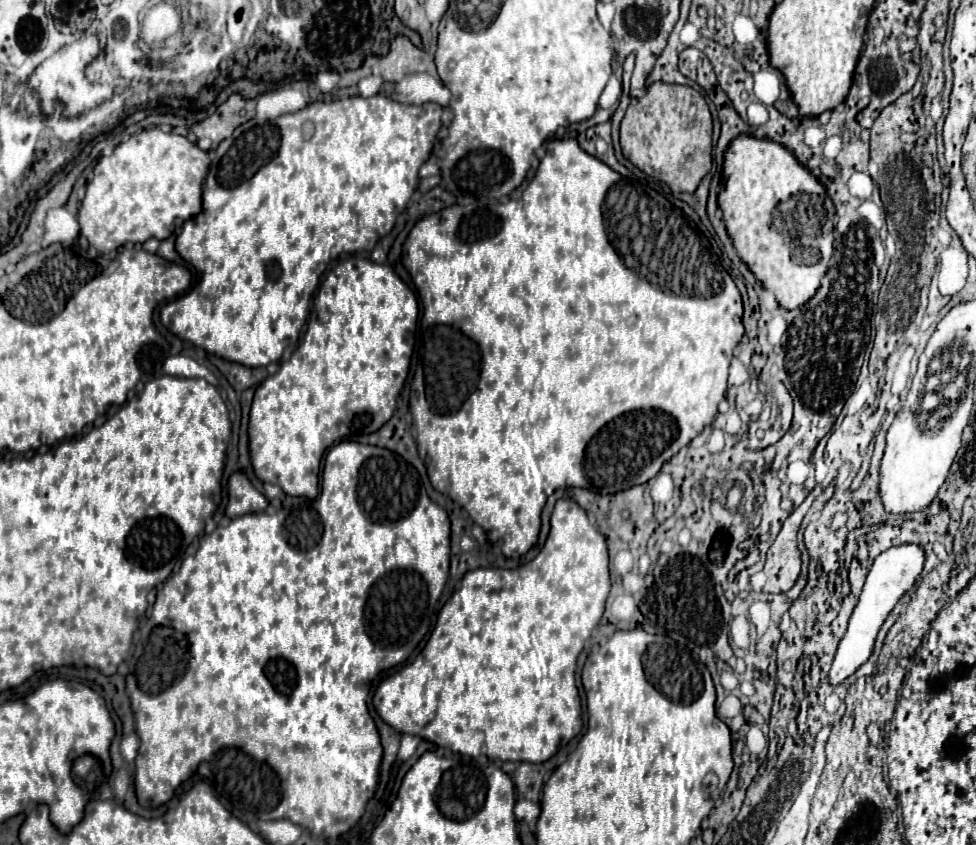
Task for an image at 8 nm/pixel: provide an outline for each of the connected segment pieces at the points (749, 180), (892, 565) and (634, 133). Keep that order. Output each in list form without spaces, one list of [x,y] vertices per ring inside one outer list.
[[[748,134],[738,136],[728,146],[724,154],[724,178],[726,182],[724,190],[718,194],[718,206],[724,212],[724,224],[738,256],[748,264],[761,285],[774,292],[782,308],[794,310],[804,306],[820,288],[820,280],[828,270],[828,258],[834,254],[834,228],[826,228],[826,234],[822,234],[822,228],[830,226],[826,188],[796,160],[788,148],[774,140],[754,138]]]
[[[900,544],[900,546],[892,546],[888,550],[884,550],[880,556],[876,556],[868,576],[866,576],[866,584],[862,588],[860,600],[850,616],[848,622],[848,630],[838,646],[838,652],[834,656],[832,668],[830,668],[830,684],[838,686],[842,684],[846,678],[850,678],[862,664],[868,662],[872,648],[874,648],[874,640],[878,636],[878,630],[882,628],[884,620],[888,618],[888,614],[892,612],[892,608],[898,604],[898,600],[916,584],[916,578],[920,576],[922,568],[926,562],[926,552],[924,546],[920,544]]]
[[[654,82],[652,86],[648,86],[646,96],[632,98],[632,102],[626,110],[626,116],[622,120],[620,146],[622,146],[622,154],[634,166],[638,166],[644,174],[652,176],[654,180],[666,182],[672,188],[672,192],[694,194],[696,188],[700,186],[702,178],[712,168],[712,116],[710,116],[710,108],[704,102],[702,94],[690,86]]]

